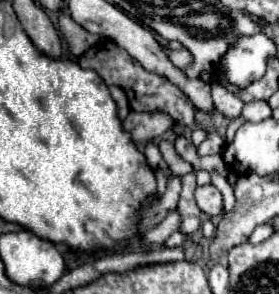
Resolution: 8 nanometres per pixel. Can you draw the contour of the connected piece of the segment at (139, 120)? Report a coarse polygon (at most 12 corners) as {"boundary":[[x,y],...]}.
{"boundary":[[130,112],[124,128],[138,146],[174,126],[166,112]]}

